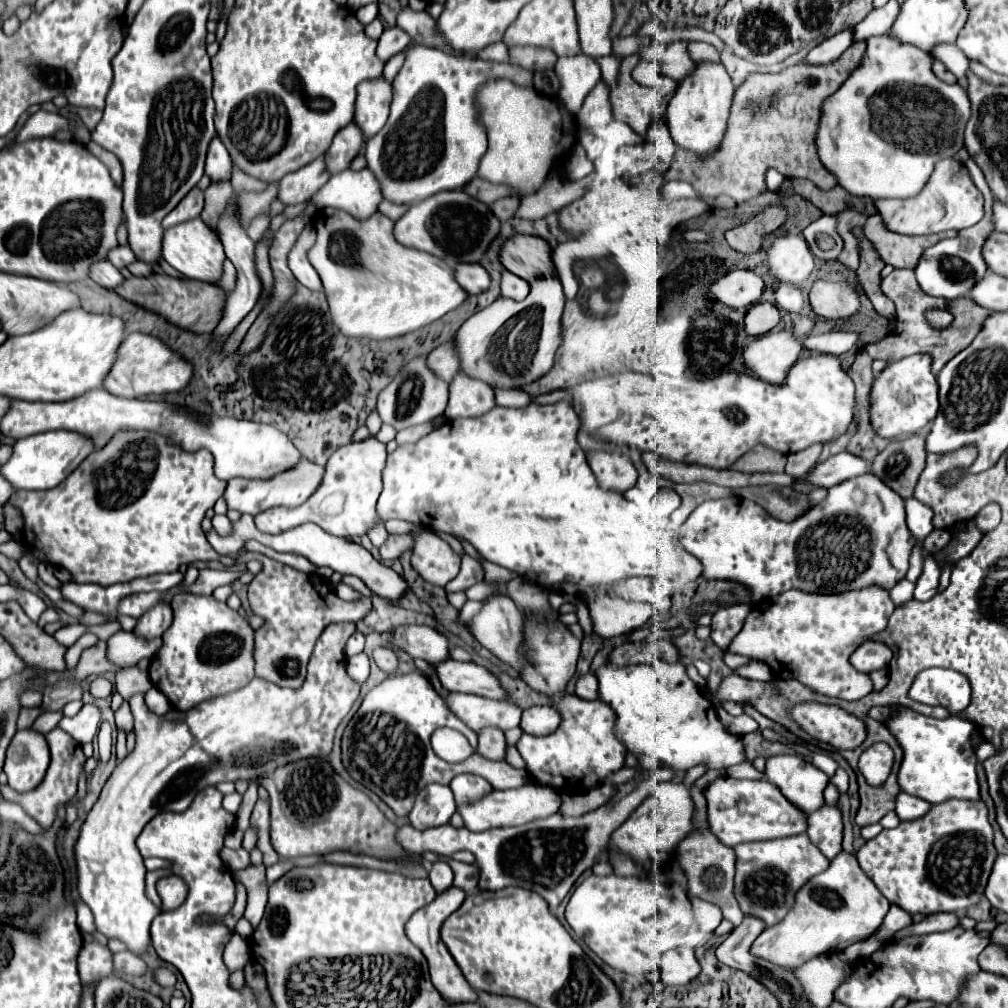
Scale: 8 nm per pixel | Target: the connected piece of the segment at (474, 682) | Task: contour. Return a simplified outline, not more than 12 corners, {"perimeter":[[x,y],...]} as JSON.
{"perimeter":[[448,658],[432,668],[450,692],[506,698],[500,682],[478,664]]}

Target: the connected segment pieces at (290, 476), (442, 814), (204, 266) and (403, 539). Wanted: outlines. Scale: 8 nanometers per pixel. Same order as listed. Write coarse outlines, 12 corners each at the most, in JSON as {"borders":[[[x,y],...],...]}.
{"borders":[[[304,458],[270,480],[230,480],[230,510],[300,506],[324,468]],[[442,784],[420,790],[408,818],[414,828],[448,824],[456,804]],[[202,218],[164,232],[162,256],[186,278],[218,282],[224,248]],[[410,534],[388,536],[380,560],[394,560],[412,548]]]}

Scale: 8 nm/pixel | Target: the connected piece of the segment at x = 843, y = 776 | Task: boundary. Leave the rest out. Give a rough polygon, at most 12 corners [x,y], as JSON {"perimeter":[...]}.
{"perimeter":[[842,768],[830,778],[840,794],[848,790],[848,774]]}

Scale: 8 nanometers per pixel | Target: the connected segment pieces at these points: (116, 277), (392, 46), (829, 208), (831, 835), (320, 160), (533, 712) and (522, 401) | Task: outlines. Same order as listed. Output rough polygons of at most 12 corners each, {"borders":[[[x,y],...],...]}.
{"borders":[[[108,262],[92,264],[88,274],[104,288],[124,282],[122,274]],[[386,28],[378,40],[376,56],[388,62],[410,44],[400,28]],[[812,184],[808,200],[824,214],[838,214],[850,206],[848,192],[834,186],[822,192]],[[824,804],[808,816],[808,838],[832,860],[842,852],[842,814]],[[324,156],[280,180],[286,206],[312,198],[330,174]],[[532,706],[522,712],[520,728],[546,736],[560,724],[552,706]],[[494,390],[496,404],[522,408],[532,396],[522,390]]]}

